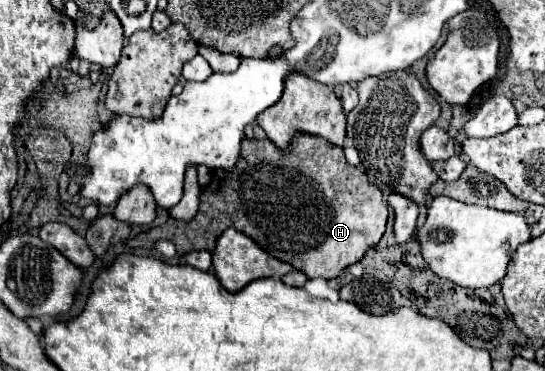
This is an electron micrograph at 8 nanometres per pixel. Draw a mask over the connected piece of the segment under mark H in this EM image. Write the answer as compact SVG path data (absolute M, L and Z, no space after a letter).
M300 134L294 138L288 152L278 150L268 138L266 140L242 140L242 154L238 166L230 172L214 170L212 180L200 192L200 208L198 214L190 222L168 220L160 228L148 228L134 236L130 236L130 248L154 248L158 240L170 240L180 254L188 254L194 250L208 250L212 252L220 234L234 226L236 230L246 232L258 246L262 246L270 256L292 264L296 270L304 272L308 278L338 278L338 274L362 260L362 256L374 248L384 230L388 220L388 208L382 202L382 192L366 182L366 174L362 166L350 166L344 158L342 148L334 148L330 142L318 136Z

